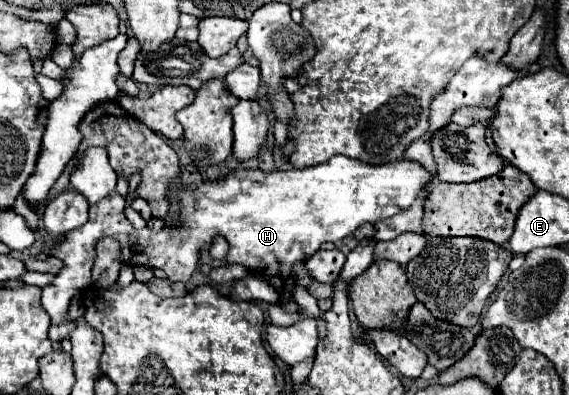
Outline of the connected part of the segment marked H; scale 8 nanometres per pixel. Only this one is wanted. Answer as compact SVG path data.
M335 155L329 161L305 169L287 169L287 171L261 171L261 169L233 169L229 175L217 179L217 181L203 181L199 185L185 185L183 191L177 197L179 203L179 219L185 221L181 227L187 227L187 235L183 237L169 237L169 235L155 235L151 229L141 229L137 231L127 217L123 215L125 209L125 197L113 191L109 197L103 201L91 205L91 215L89 221L79 227L71 229L69 233L59 239L49 255L57 257L63 261L61 273L55 277L51 283L51 289L43 289L43 309L51 315L51 323L67 323L67 309L71 303L71 295L77 295L85 291L87 279L91 279L91 269L95 263L95 245L103 237L113 237L119 243L121 249L121 263L133 265L133 267L149 267L149 269L161 269L167 273L169 281L183 281L187 283L191 273L197 267L199 253L203 249L209 249L213 239L217 235L225 237L229 243L229 253L225 257L225 263L239 263L247 271L257 271L263 273L267 271L267 283L275 287L281 299L291 301L293 299L293 287L295 287L295 275L293 275L293 265L297 261L307 261L325 241L339 241L363 225L363 223L373 223L373 221L383 221L387 217L393 217L401 209L407 209L415 199L421 189L431 183L433 179L429 173L425 173L419 165L413 165L413 161L397 161L397 163L385 163L385 165L365 165L361 161L353 161L345 155Z

